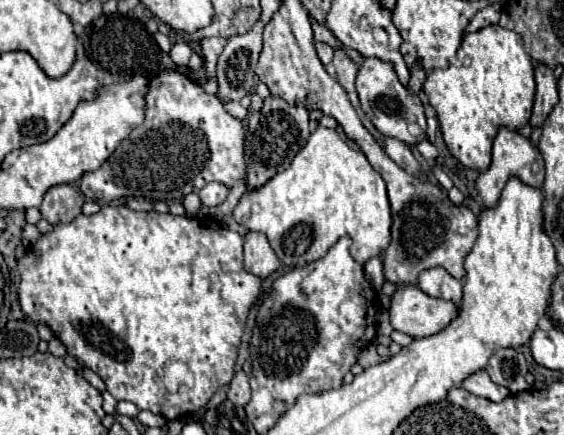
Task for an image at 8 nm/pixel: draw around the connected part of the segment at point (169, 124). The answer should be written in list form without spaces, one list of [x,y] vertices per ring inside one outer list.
[[[164,71],[150,81],[146,95],[146,119],[142,125],[134,127],[130,137],[120,143],[120,147],[104,161],[104,165],[92,173],[84,173],[80,189],[92,199],[106,203],[134,197],[150,201],[182,201],[188,193],[194,191],[194,177],[206,165],[206,183],[218,181],[226,187],[232,187],[236,181],[244,179],[244,125],[242,121],[228,115],[214,95],[206,95],[200,85],[190,81],[178,71]]]

